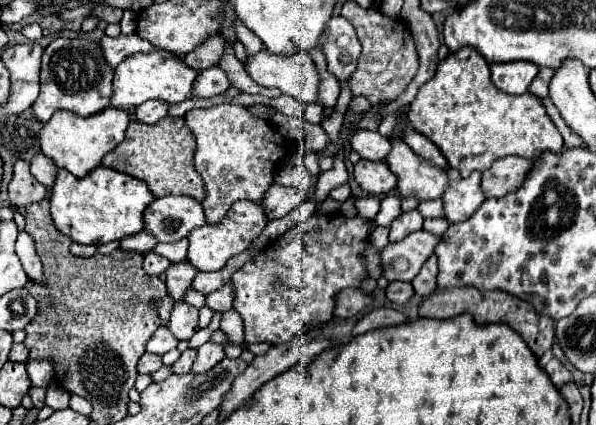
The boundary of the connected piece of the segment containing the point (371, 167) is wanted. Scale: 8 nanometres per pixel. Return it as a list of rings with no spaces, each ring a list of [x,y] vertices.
[[[360,160],[354,166],[354,178],[360,188],[370,196],[384,196],[396,188],[394,172],[386,166],[386,162]]]

